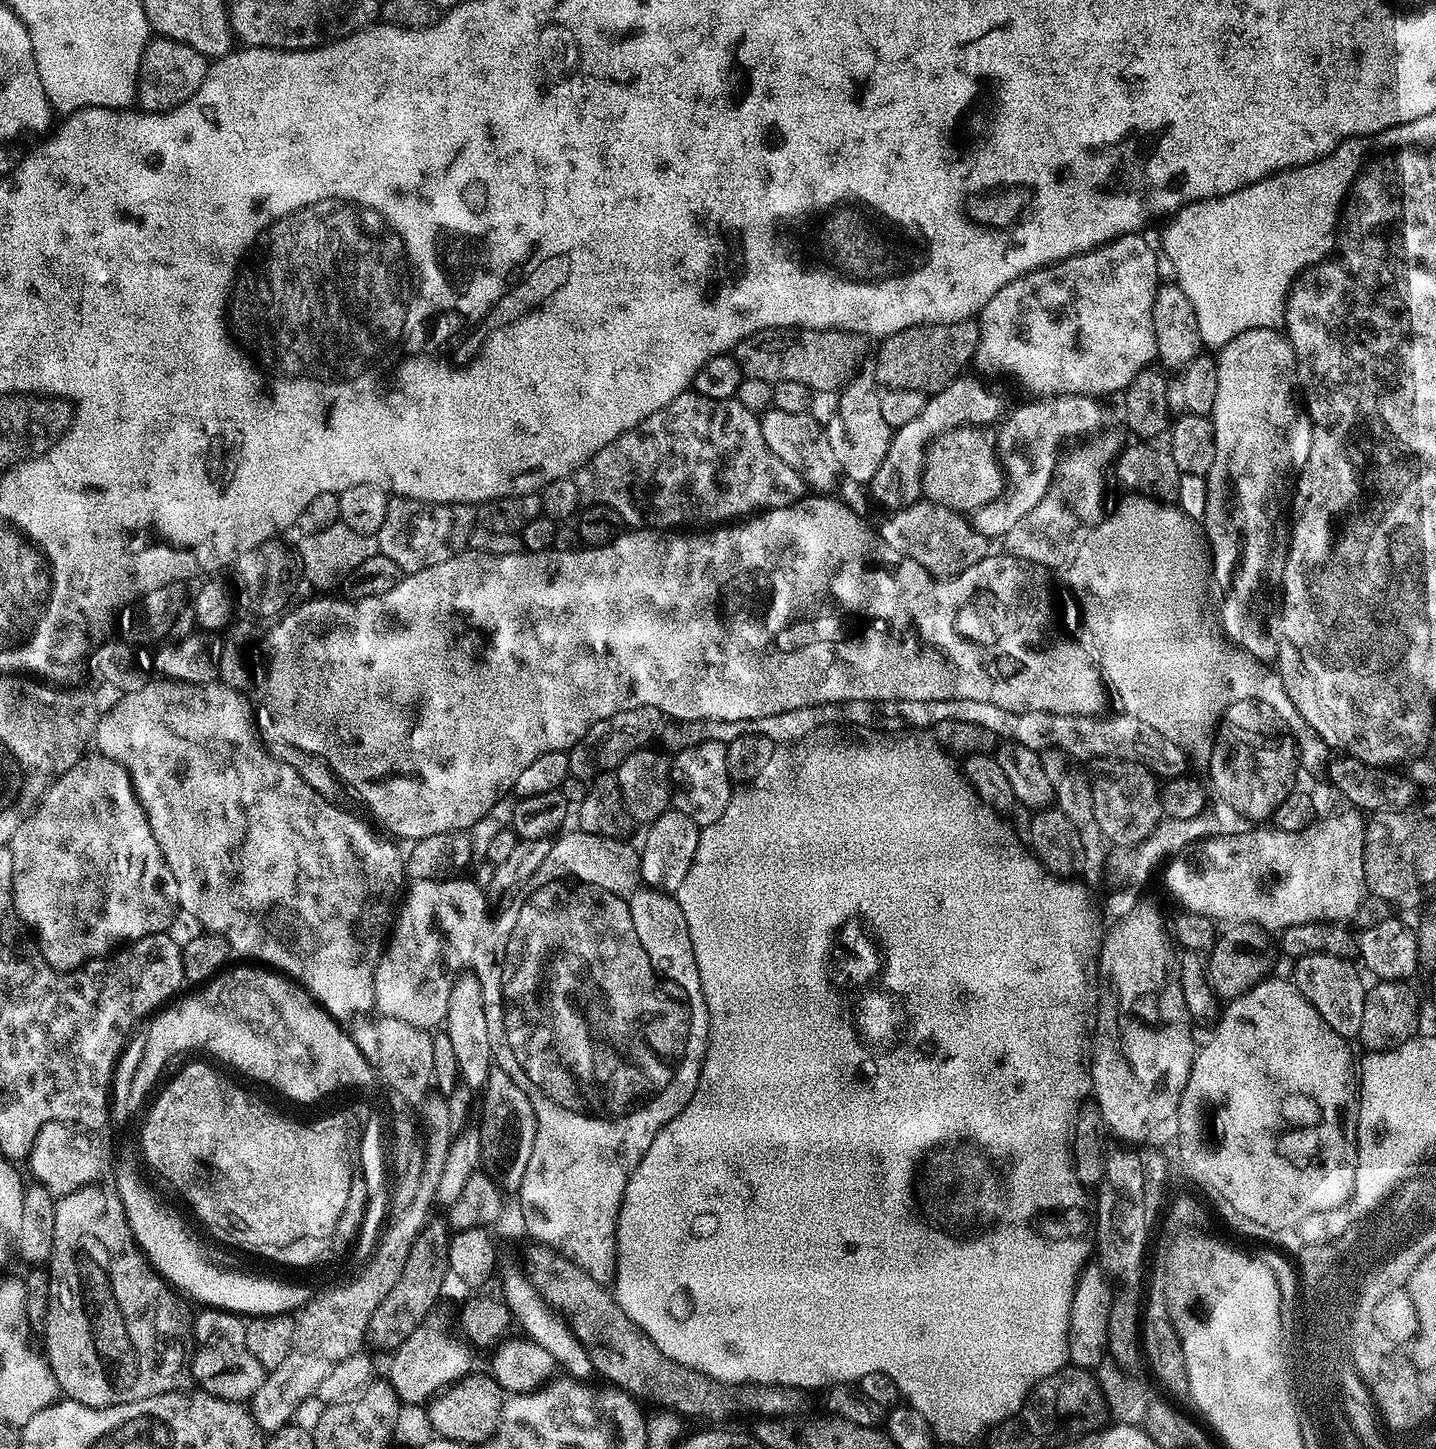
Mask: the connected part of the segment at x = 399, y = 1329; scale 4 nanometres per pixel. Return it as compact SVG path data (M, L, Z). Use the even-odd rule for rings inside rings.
M429 1219L428 1223L414 1238L414 1246L410 1246L410 1258L406 1258L406 1266L394 1282L394 1290L382 1298L378 1310L370 1318L368 1336L380 1348L395 1350L400 1347L414 1330L418 1330L425 1323L424 1320L432 1312L432 1307L440 1300L440 1291L444 1283L450 1280L448 1271L448 1241L450 1239L450 1225L447 1219Z

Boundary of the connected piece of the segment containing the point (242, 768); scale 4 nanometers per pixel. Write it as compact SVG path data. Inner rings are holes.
M149 679L142 686L142 690L123 693L118 706L112 708L110 714L99 717L99 755L118 762L132 775L132 784L150 822L150 830L166 858L166 866L170 866L170 874L174 874L180 899L179 907L186 914L194 914L194 918L202 922L205 932L213 932L226 938L226 942L237 957L245 956L248 959L245 961L259 962L287 976L289 980L296 981L337 1022L355 1021L357 1017L371 1013L376 1002L374 998L376 967L388 943L394 913L401 903L402 893L406 888L405 857L391 844L393 843L391 839L379 840L354 813L331 804L334 802L329 797L315 792L302 780L296 770L285 762L275 761L268 756L261 742L259 744L256 741L254 714L250 704L248 708L247 702L244 701L244 695L243 691L219 682L183 684L180 680Z

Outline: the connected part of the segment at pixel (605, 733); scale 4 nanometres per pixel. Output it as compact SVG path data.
M638 706L634 710L622 710L610 718L602 718L602 722L594 722L590 730L572 748L567 749L570 762L569 776L582 781L590 781L600 772L612 772L623 760L630 758L634 750L649 747L652 740L661 735L666 723L664 713L654 706Z

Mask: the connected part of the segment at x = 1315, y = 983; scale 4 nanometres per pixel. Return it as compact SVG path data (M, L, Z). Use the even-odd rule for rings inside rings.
M1315 952L1299 957L1295 961L1296 969L1290 973L1290 979L1296 988L1322 1014L1322 1022L1334 1030L1334 1034L1345 1038L1359 1037L1362 1030L1362 1006L1366 983L1360 977L1361 969L1351 959L1343 956L1331 956L1325 952Z

